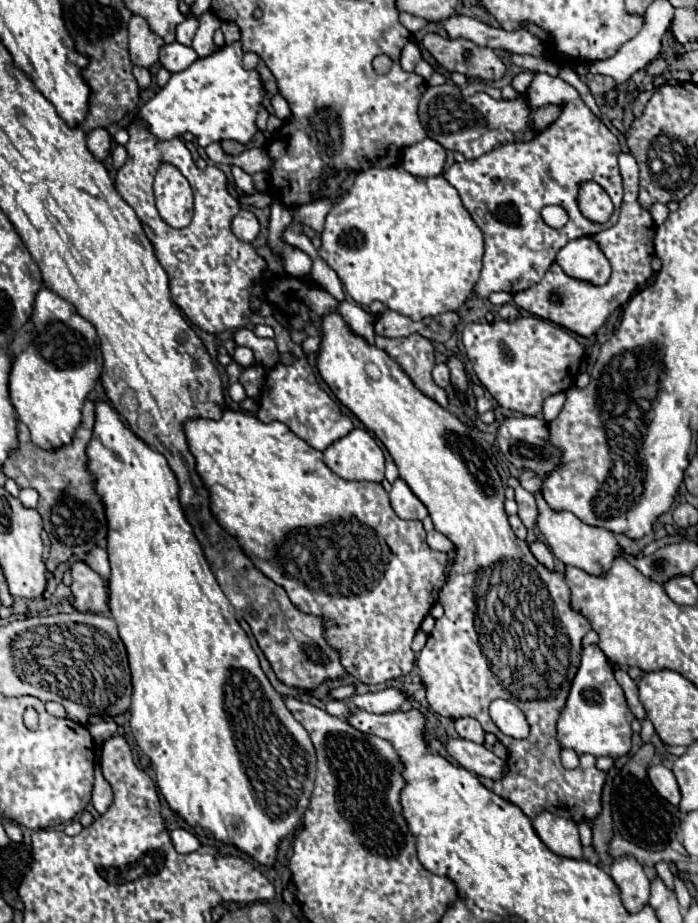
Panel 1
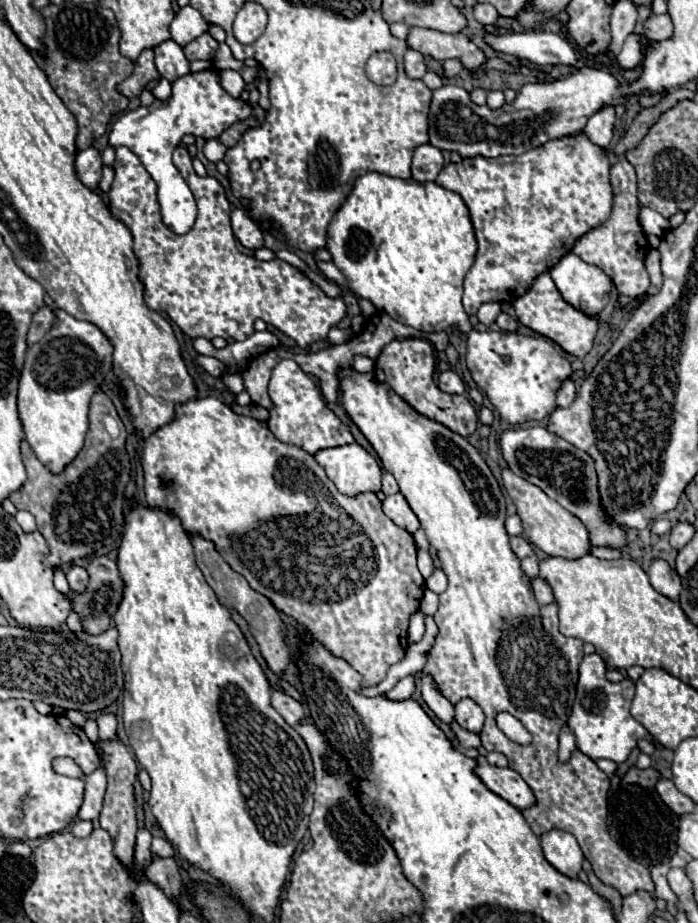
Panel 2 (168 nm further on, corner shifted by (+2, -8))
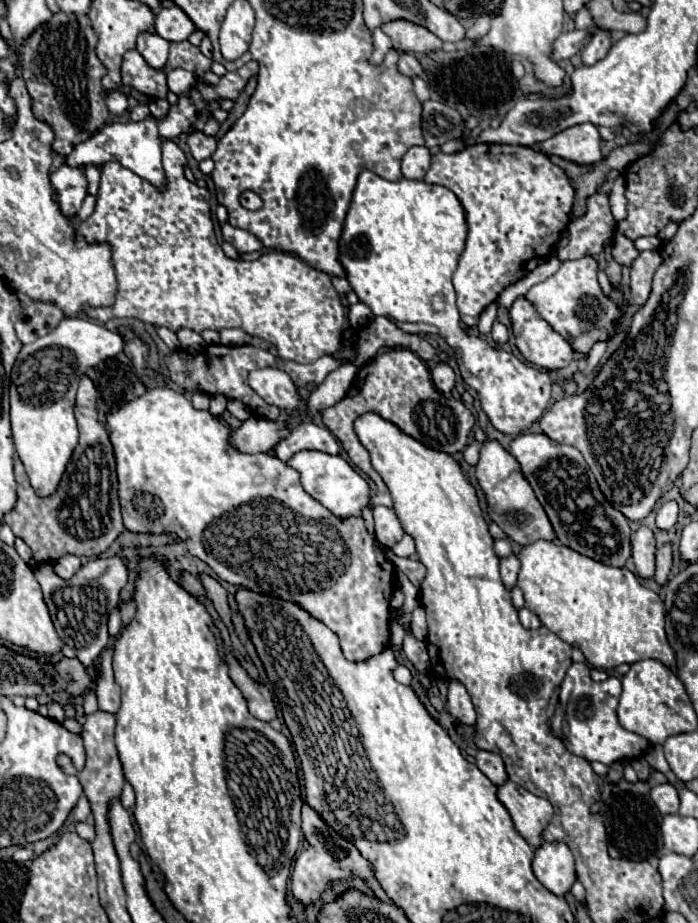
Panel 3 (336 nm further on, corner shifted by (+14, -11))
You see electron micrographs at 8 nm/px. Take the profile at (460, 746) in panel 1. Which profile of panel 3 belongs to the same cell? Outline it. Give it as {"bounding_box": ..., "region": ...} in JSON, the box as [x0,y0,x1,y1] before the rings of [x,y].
{"bounding_box":[498,781,552,847],"region":[[[512,781],[498,785],[498,799],[508,809],[518,833],[530,845],[538,847],[542,843],[540,833],[552,819],[552,805],[530,791],[522,791]]]}

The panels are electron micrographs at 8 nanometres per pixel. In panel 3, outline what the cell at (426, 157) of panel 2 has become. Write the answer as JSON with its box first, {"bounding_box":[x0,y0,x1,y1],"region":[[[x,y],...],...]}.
{"bounding_box":[402,147,430,179],"region":[[[410,147],[402,157],[402,175],[406,179],[422,179],[430,167],[430,151],[426,147]]]}

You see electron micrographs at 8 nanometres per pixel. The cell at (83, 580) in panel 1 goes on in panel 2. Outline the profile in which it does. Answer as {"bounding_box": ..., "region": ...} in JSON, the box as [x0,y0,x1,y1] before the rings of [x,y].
{"bounding_box":[66,566,88,592],"region":[[[72,566],[68,572],[66,572],[66,578],[68,578],[68,584],[72,590],[76,592],[84,592],[86,584],[88,584],[88,572],[80,566]]]}

